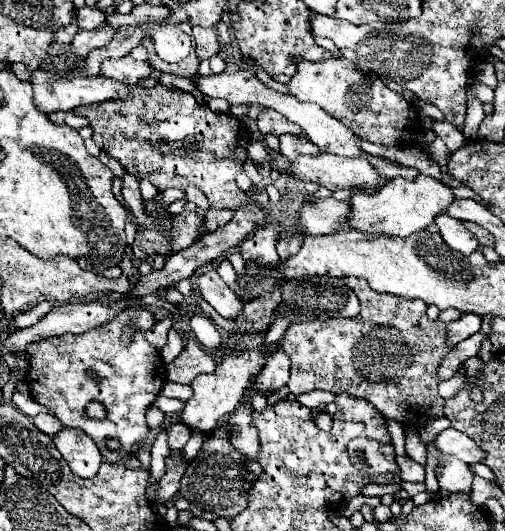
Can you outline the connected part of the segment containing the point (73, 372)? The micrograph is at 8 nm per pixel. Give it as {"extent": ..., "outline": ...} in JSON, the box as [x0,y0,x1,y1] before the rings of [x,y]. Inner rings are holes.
{"extent":[26,306,166,462],"outline":[[[130,306],[122,310],[114,320],[84,332],[82,336],[62,334],[52,336],[48,340],[38,340],[26,346],[30,356],[30,366],[26,372],[26,384],[30,388],[32,398],[50,408],[56,418],[66,428],[82,428],[96,442],[106,462],[124,462],[128,456],[136,454],[138,448],[144,446],[150,434],[146,424],[146,410],[156,400],[166,382],[166,368],[158,350],[136,332],[132,336],[130,346],[120,344],[120,334],[124,324],[132,322],[140,330],[152,328],[152,314],[142,306]],[[98,400],[106,406],[108,416],[104,420],[90,420],[84,412],[86,404]],[[114,436],[120,440],[122,450],[112,452],[106,448],[106,438]]]}

